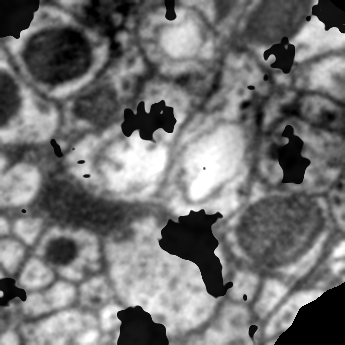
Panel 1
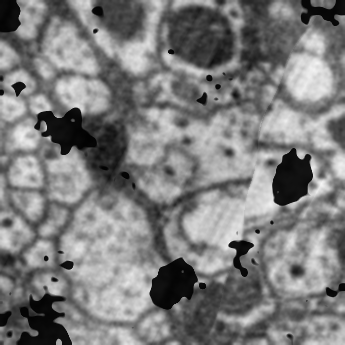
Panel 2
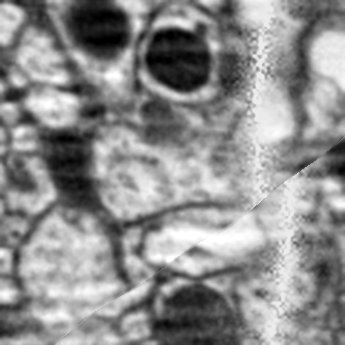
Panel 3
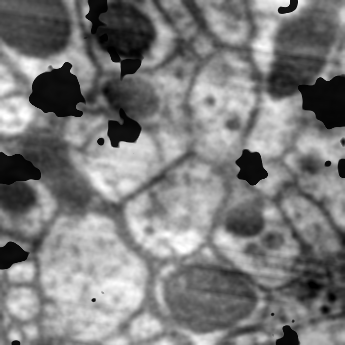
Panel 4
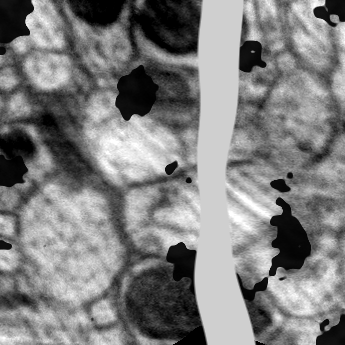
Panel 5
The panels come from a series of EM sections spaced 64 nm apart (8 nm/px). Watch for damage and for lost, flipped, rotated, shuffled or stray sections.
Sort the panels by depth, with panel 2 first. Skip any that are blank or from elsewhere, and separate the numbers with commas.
2, 3, 1, 5, 4

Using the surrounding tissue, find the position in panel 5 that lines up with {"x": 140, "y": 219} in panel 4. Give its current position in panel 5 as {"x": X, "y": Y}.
{"x": 139, "y": 209}

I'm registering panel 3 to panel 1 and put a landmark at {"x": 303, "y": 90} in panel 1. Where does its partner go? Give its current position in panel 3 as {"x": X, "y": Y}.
{"x": 328, "y": 235}

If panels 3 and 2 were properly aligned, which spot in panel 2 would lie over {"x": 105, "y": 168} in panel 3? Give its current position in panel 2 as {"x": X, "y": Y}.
{"x": 137, "y": 152}

